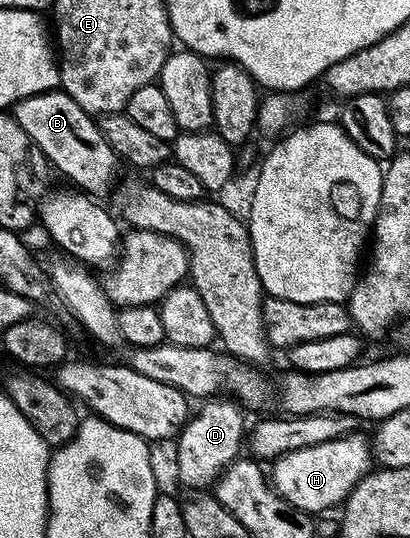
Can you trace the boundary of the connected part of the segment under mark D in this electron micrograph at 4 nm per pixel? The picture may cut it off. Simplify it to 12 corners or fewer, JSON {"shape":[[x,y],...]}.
{"shape":[[201,402],[174,443],[176,475],[211,488],[246,443],[245,412]]}

